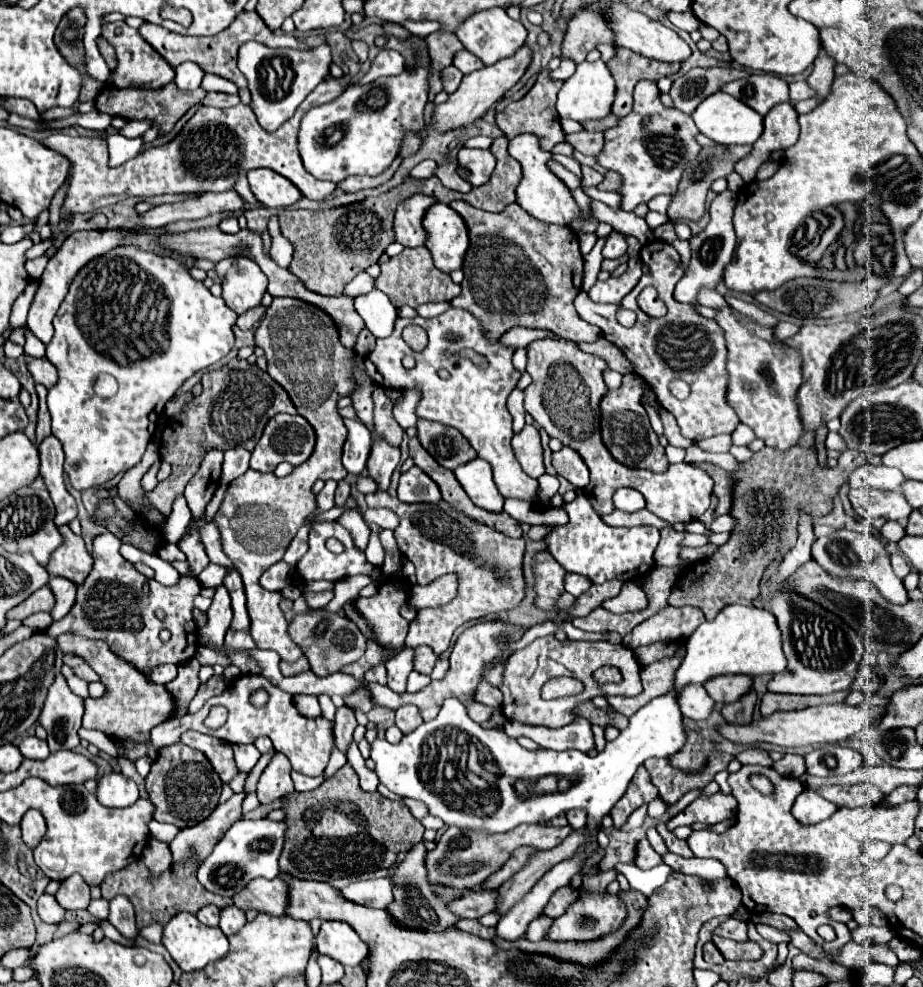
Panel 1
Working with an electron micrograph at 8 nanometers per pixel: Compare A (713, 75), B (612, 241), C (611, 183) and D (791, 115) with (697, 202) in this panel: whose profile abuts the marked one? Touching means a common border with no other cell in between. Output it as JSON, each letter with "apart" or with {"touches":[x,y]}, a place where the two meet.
{"A":"apart","B":"apart","C":"apart","D":{"touches":[742,157]}}

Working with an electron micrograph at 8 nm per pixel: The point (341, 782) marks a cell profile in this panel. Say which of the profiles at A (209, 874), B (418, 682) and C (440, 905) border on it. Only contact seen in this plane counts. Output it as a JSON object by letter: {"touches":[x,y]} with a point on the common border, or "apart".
{"A":{"touches":[282,846]},"B":"apart","C":{"touches":[413,846]}}

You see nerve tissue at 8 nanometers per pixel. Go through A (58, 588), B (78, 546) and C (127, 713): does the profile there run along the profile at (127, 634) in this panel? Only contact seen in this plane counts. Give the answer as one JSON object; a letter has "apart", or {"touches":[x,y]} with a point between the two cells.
{"A":{"touches":[70,607]},"B":{"touches":[89,572]},"C":{"touches":[109,647]}}

